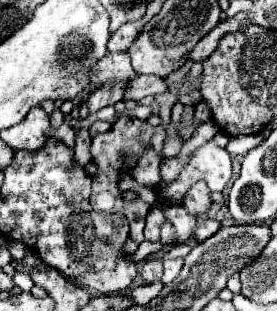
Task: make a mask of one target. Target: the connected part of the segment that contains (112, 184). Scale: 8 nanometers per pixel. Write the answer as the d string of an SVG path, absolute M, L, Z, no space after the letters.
M121 116L117 118L117 122L111 126L111 130L93 136L89 152L91 152L91 162L97 166L97 174L93 174L93 190L91 190L91 206L95 212L99 214L107 214L107 212L115 212L115 214L123 214L129 220L129 238L135 240L137 244L143 242L143 226L145 226L145 216L151 210L151 206L141 200L141 196L135 196L135 200L125 200L123 198L123 190L119 188L119 180L123 174L131 176L131 168L127 166L129 158L141 160L141 156L145 152L151 150L151 138L155 134L155 126L151 126L147 120L139 120L133 116Z

